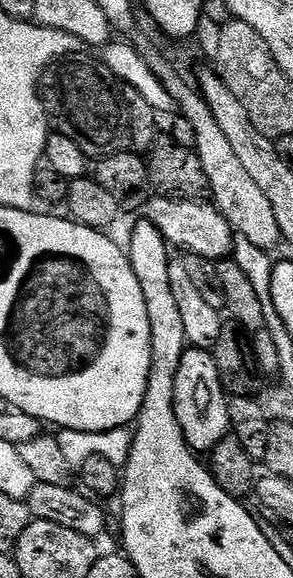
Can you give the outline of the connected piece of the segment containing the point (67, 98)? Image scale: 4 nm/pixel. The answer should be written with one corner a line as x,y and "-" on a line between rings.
69,56
46,64
39,73
37,94
50,130
67,135
90,159
126,152
130,148
131,131
117,77
100,59

